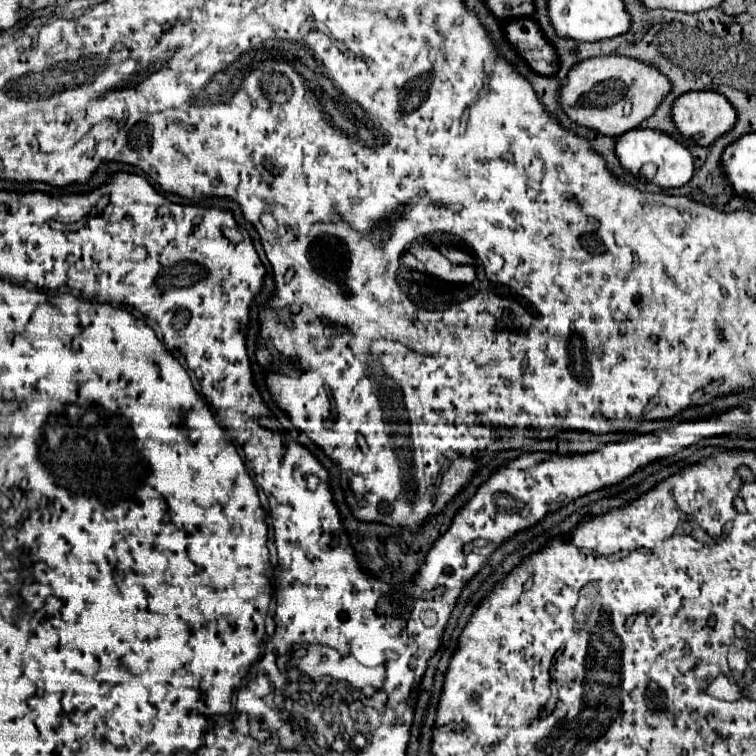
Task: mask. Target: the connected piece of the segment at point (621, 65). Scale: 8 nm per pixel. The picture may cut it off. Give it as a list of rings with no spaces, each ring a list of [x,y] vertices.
[[[606,55],[586,59],[572,67],[568,85],[560,89],[560,103],[572,121],[596,129],[602,135],[618,137],[648,119],[668,93],[670,81],[654,65],[620,55]]]

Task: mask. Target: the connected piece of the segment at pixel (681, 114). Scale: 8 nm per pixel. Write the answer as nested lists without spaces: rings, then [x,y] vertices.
[[[690,91],[680,95],[674,105],[672,105],[672,119],[676,123],[676,127],[680,129],[680,133],[688,139],[694,139],[696,145],[712,145],[718,137],[726,135],[734,125],[736,125],[736,111],[730,105],[730,101],[726,101],[726,97],[722,97],[720,93],[712,93],[712,91]]]

